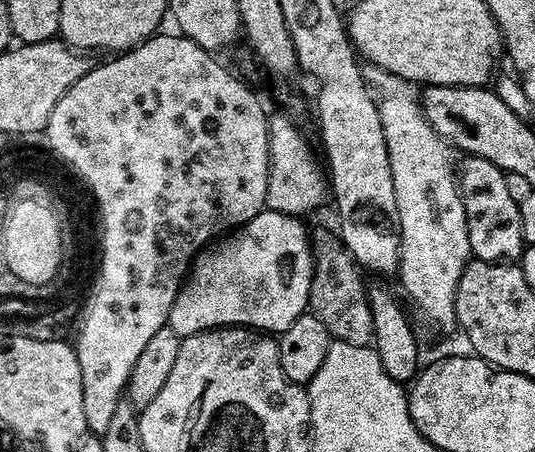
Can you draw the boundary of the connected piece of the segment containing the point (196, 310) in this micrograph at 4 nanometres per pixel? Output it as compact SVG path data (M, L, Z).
M264 210L247 224L216 239L195 257L177 298L169 310L167 323L181 338L211 328L246 326L267 334L282 334L298 316L308 311L311 298L311 275L315 259L311 256L309 228L298 216Z

